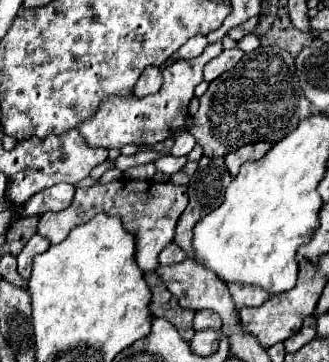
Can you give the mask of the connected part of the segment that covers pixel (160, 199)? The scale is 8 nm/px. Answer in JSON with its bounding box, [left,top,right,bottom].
[38,180,188,272]

